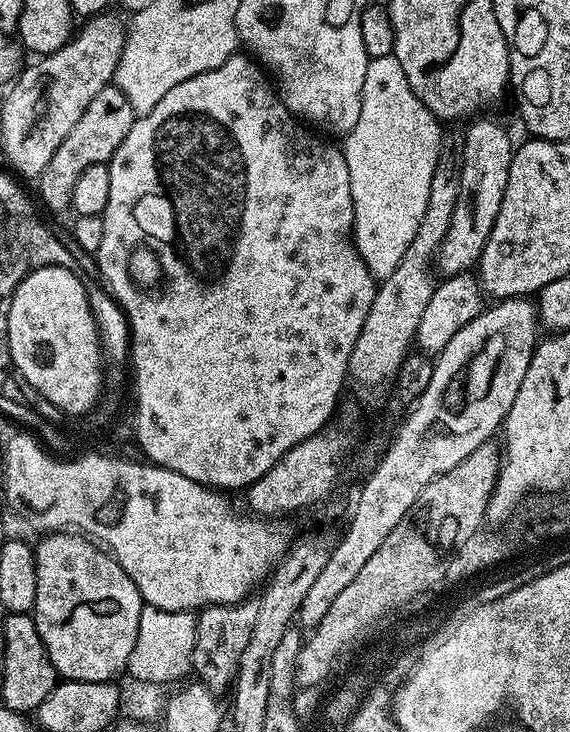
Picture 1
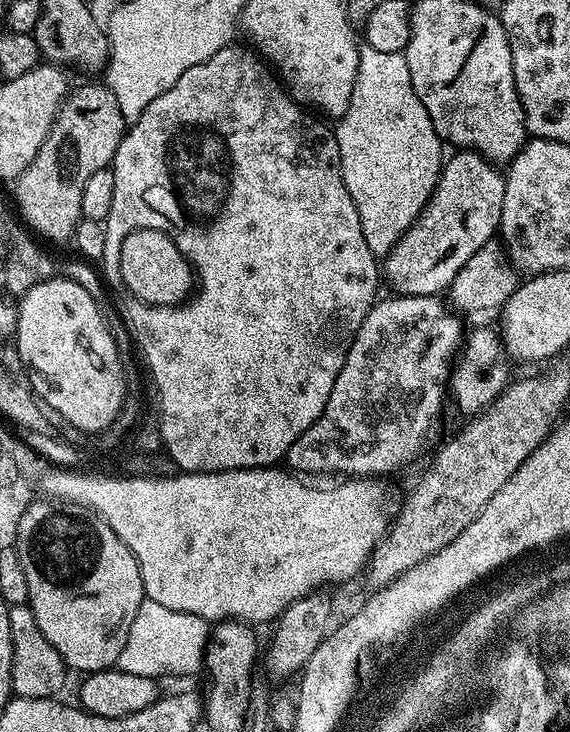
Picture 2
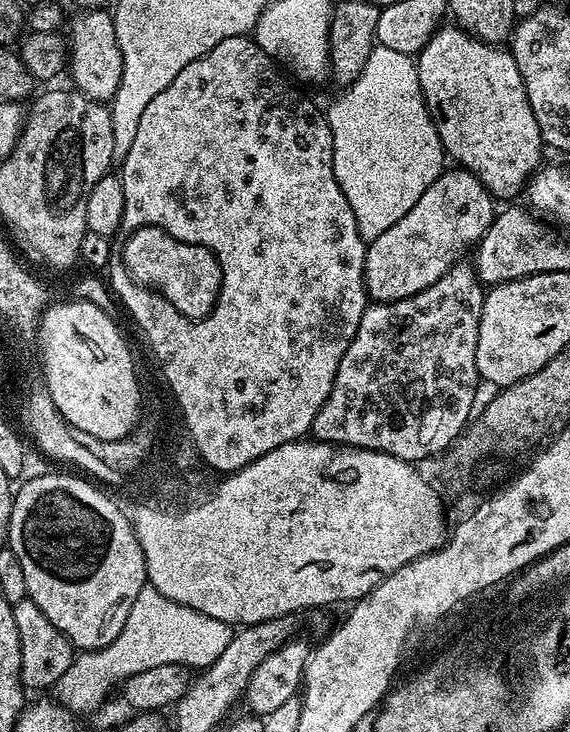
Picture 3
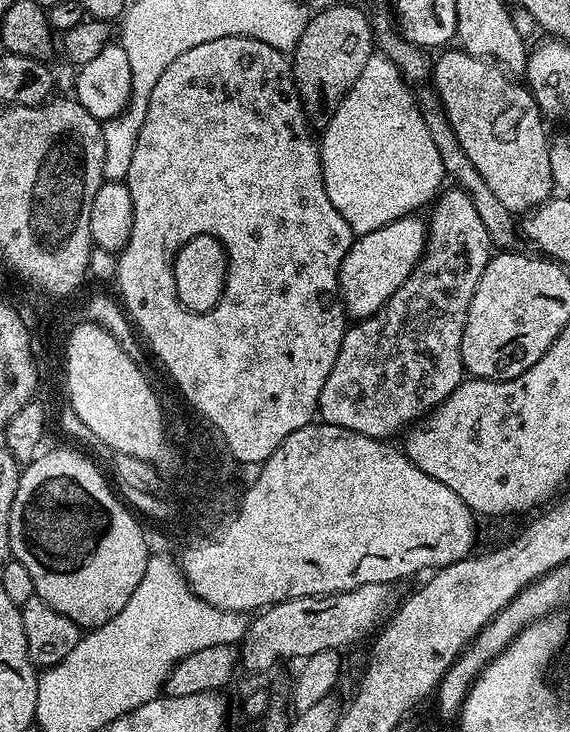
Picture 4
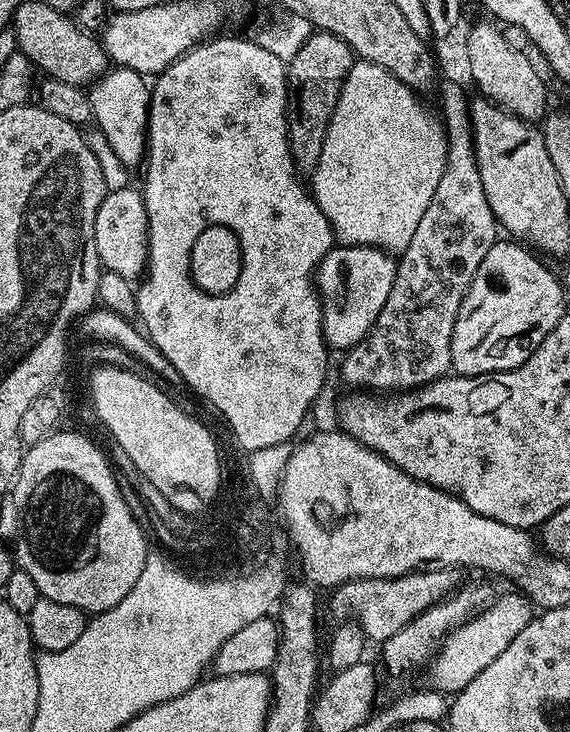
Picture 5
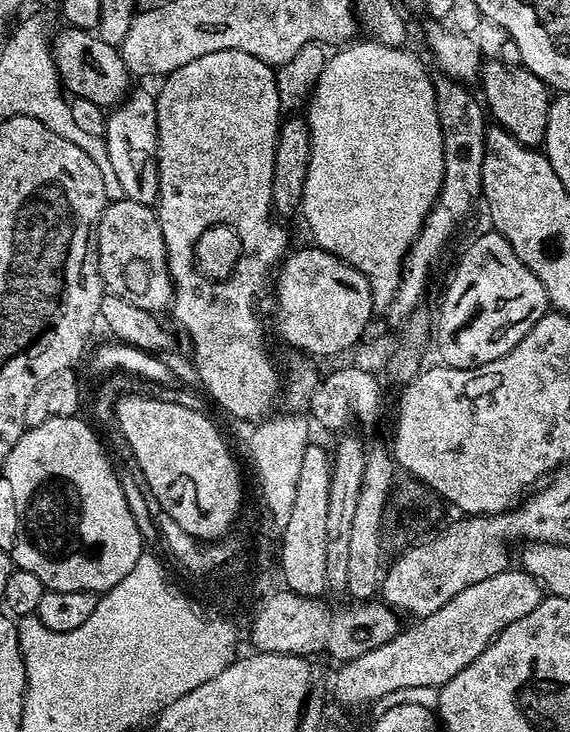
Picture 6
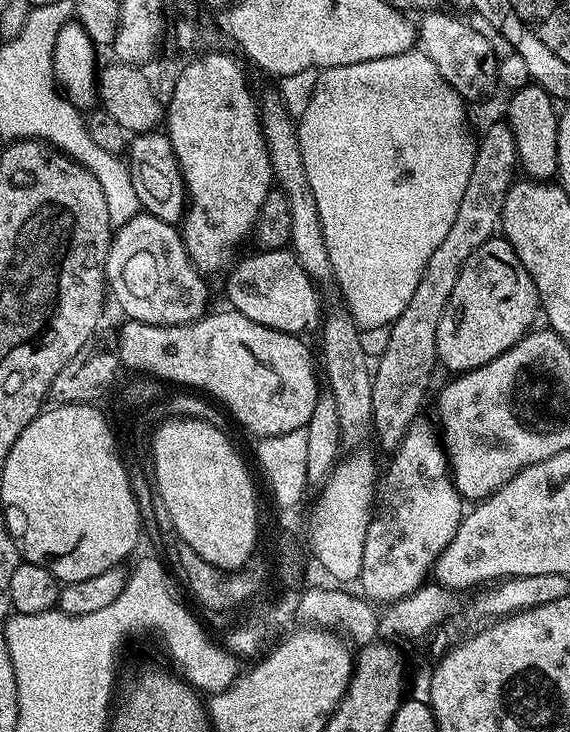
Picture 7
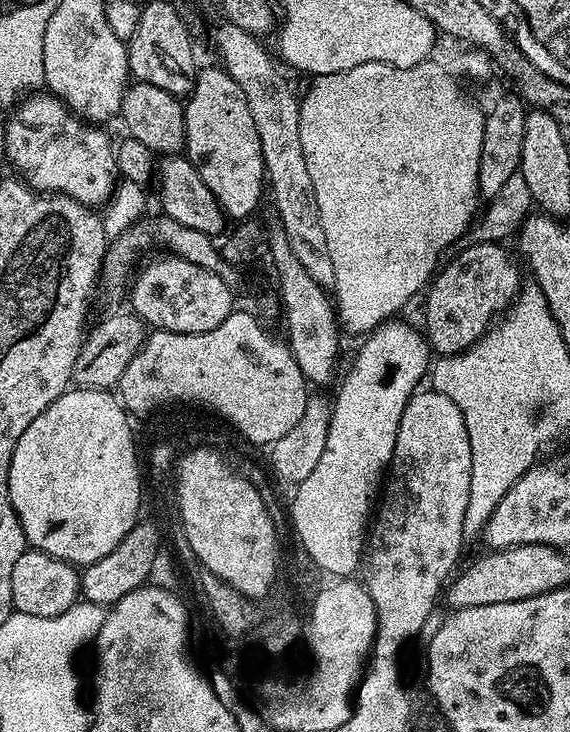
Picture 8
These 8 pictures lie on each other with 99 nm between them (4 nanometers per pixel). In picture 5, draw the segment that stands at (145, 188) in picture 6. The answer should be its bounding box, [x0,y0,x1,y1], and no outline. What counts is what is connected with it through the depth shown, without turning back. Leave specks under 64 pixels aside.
[87,66,152,170]

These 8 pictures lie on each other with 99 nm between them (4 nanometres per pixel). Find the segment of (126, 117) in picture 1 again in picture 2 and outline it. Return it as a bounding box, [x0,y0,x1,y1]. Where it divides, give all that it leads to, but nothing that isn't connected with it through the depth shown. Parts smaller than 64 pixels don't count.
[14,83,126,244]

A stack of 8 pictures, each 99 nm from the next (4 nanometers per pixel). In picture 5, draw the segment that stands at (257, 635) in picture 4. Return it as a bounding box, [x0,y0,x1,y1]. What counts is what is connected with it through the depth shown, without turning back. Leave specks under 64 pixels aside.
[331,570,454,641]

